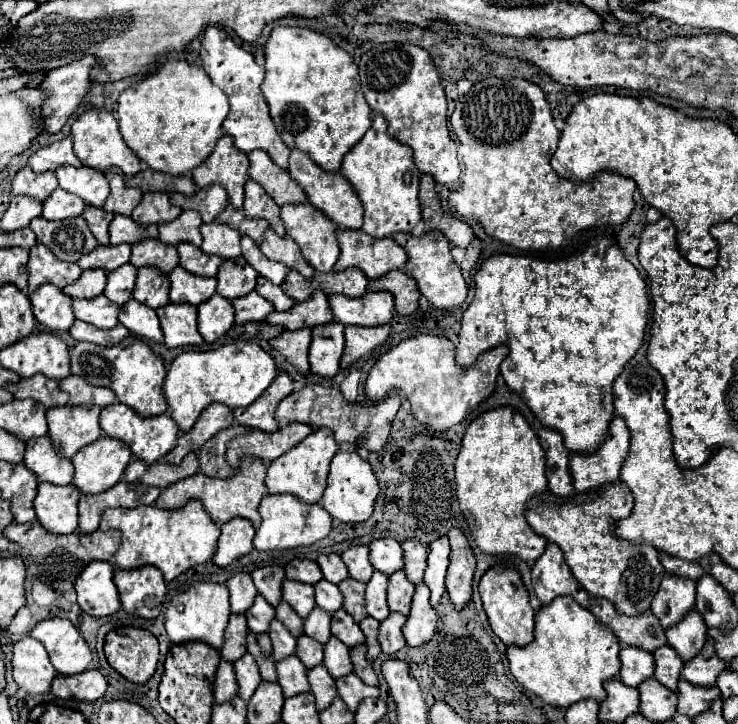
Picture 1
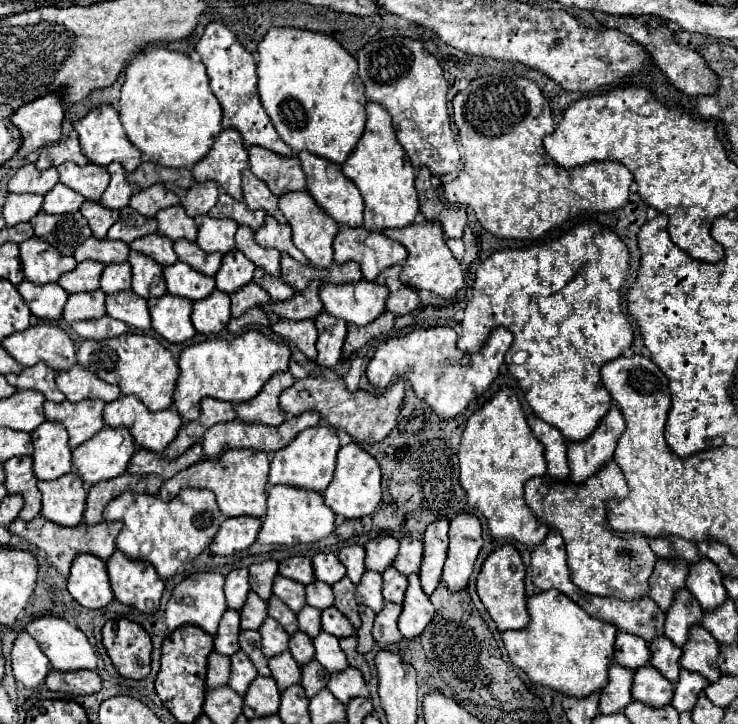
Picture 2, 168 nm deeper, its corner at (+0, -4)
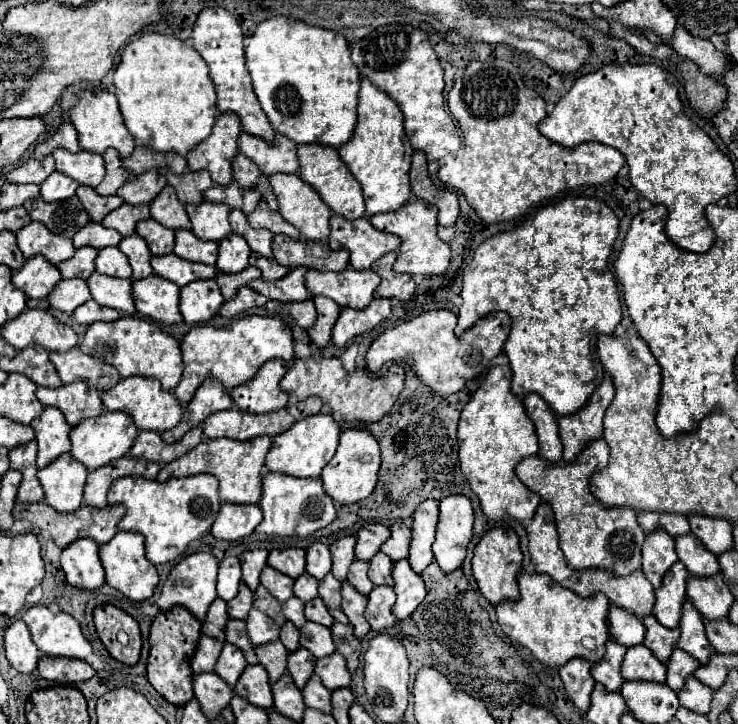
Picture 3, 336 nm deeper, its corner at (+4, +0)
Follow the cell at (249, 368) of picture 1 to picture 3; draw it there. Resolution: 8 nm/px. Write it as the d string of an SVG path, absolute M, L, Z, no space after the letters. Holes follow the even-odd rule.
M242 316L232 322L232 328L216 328L210 324L196 326L184 336L180 348L184 360L184 374L174 390L174 396L182 406L192 400L194 392L206 378L214 378L222 382L226 390L232 390L234 386L242 386L252 380L264 362L274 358L290 362L294 356L292 334L284 326L280 316Z

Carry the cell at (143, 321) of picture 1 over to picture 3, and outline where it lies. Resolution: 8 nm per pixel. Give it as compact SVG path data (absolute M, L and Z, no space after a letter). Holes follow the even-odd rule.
M94 272L88 278L88 288L92 298L100 302L100 306L114 308L122 314L136 314L134 296L132 296L132 280L112 278L112 276Z

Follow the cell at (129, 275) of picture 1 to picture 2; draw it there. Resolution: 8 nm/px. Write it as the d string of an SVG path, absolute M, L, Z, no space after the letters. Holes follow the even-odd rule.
M120 262L120 264L106 264L102 278L100 278L100 288L104 294L116 294L124 288L130 286L132 280L132 268L128 262Z

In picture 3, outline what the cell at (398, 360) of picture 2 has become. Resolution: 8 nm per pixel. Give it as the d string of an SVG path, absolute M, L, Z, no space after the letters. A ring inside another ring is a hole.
M448 310L424 312L424 314L416 316L414 320L402 322L400 326L380 334L372 342L372 346L370 346L368 354L366 354L366 364L368 364L370 372L378 372L386 362L406 362L412 370L416 370L416 376L428 388L432 388L440 396L450 396L450 394L456 394L458 390L462 390L468 380L478 378L478 374L488 366L488 362L500 354L508 334L510 334L510 318L508 318L506 312L492 312L492 314L488 314L486 318L478 320L472 328L468 328L460 338L454 336L454 314L452 312L448 312Z

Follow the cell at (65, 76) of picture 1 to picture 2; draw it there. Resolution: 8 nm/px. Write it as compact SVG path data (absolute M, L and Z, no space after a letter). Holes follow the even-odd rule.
M56 92L38 98L22 106L18 112L14 112L10 122L22 132L22 146L16 152L16 156L24 158L38 148L58 142L62 120L64 120L64 102Z

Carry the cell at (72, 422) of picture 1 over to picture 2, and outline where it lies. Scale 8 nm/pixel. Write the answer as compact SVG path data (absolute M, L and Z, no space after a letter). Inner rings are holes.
M80 400L80 402L44 402L44 414L50 422L60 422L70 434L70 448L80 446L90 440L96 432L104 428L102 408L104 400Z

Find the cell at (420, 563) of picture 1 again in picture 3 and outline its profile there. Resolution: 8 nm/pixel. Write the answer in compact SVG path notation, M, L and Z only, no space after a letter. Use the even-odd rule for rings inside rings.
M402 522L402 524L394 524L390 528L392 536L382 544L382 552L388 554L392 558L392 562L398 562L398 560L404 560L408 558L408 552L410 552L410 540L412 540L412 530Z

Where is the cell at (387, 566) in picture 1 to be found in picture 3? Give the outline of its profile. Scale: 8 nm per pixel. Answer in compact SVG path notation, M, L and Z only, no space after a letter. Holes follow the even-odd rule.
M366 524L358 532L358 544L356 544L356 558L362 562L370 562L378 552L380 546L388 540L390 530L384 524Z

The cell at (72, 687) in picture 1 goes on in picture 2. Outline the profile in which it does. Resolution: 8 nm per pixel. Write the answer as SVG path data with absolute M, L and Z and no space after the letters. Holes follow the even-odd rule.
M76 670L76 672L48 672L46 686L54 692L64 692L72 696L94 694L102 688L102 680L94 670Z

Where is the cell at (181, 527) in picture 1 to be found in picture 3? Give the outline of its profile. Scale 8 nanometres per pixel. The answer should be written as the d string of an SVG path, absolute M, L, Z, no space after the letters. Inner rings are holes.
M196 474L166 482L146 480L142 476L118 478L108 490L108 504L122 504L126 508L118 530L142 534L146 558L154 566L160 566L180 558L192 540L202 538L212 528L222 502L218 498L218 480L210 474Z

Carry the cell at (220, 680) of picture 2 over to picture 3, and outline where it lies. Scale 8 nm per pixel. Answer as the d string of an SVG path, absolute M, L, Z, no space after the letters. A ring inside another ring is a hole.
M200 636L198 640L198 648L196 648L196 654L192 658L192 670L194 674L204 674L204 672L214 672L214 666L216 666L216 660L220 658L220 652L222 652L222 646L218 640L210 638L210 636Z

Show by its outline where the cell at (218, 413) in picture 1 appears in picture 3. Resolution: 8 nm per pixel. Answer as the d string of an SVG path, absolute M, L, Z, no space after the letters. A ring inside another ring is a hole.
M204 380L202 386L196 390L194 398L190 400L190 404L186 406L180 424L172 430L162 432L162 438L168 444L180 442L188 430L200 426L210 414L220 412L220 410L230 410L230 408L232 408L230 392L224 390L222 384L216 380Z

